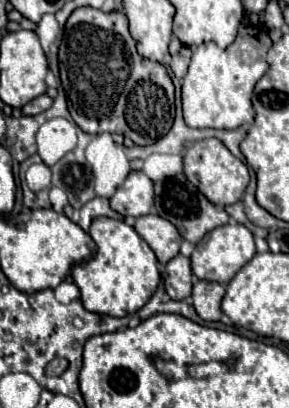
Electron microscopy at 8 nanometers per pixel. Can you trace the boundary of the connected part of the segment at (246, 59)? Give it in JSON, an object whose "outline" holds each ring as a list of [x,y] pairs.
{"outline":[[[243,25],[239,29],[237,39],[227,47],[227,49],[219,49],[215,43],[203,43],[193,51],[191,57],[191,65],[189,65],[189,73],[183,79],[183,117],[187,121],[187,125],[191,127],[213,127],[213,129],[237,129],[243,123],[253,123],[255,119],[255,111],[251,105],[251,95],[253,95],[253,87],[255,83],[263,77],[263,73],[269,69],[265,57],[267,51],[271,47],[271,37],[269,31],[265,27],[259,25]]]}

